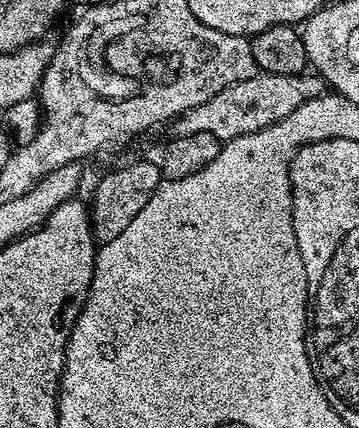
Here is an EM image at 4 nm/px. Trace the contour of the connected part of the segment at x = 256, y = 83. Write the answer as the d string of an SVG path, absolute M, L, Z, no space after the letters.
M307 71L302 74L276 75L275 73L256 73L252 79L240 80L232 87L218 92L212 99L196 107L188 108L173 118L168 125L170 137L183 138L187 135L196 135L199 131L205 131L217 137L223 143L239 138L240 135L254 134L279 122L285 116L290 115L300 103L308 99L318 98L320 94L327 92L328 86L321 74Z

